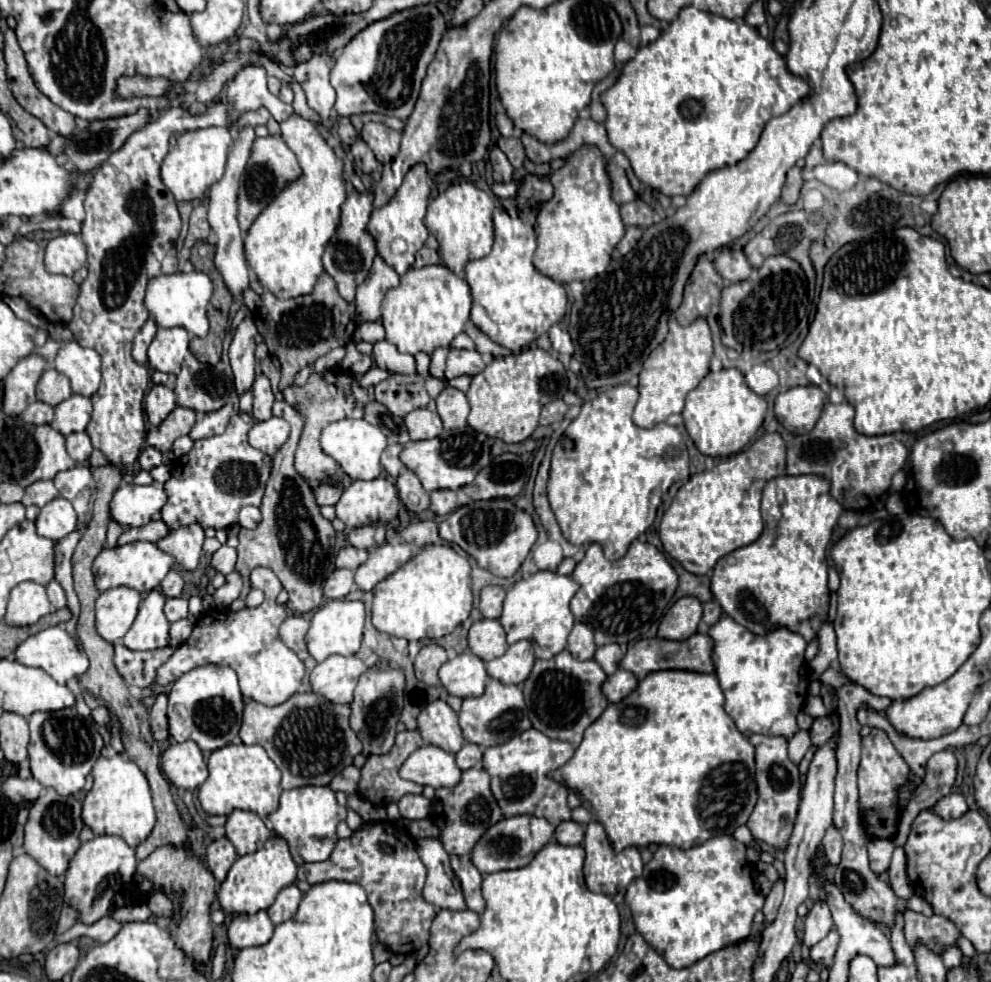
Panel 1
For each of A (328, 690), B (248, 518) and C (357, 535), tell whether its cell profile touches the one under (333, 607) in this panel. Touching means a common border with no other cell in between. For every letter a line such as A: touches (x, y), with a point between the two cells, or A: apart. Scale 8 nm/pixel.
A: touches (338, 654)
B: apart
C: apart

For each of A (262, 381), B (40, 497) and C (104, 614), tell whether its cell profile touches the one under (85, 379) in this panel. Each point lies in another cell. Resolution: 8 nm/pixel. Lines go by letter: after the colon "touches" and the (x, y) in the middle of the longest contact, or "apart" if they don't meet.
A: apart
B: apart
C: apart

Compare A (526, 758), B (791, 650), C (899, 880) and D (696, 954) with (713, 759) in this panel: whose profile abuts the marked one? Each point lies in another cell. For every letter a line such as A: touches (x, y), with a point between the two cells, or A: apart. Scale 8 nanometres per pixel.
A: touches (558, 768)
B: touches (725, 709)
C: apart
D: touches (696, 844)

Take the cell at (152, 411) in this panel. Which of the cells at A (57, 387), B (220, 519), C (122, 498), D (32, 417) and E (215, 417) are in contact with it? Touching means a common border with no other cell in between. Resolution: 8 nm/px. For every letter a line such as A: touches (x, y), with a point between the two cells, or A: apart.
A: apart
B: apart
C: apart
D: apart
E: apart

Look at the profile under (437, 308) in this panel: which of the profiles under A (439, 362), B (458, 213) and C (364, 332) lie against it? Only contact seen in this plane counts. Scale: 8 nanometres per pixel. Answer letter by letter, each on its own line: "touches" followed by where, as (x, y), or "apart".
A: touches (438, 348)
B: touches (451, 270)
C: touches (383, 328)

